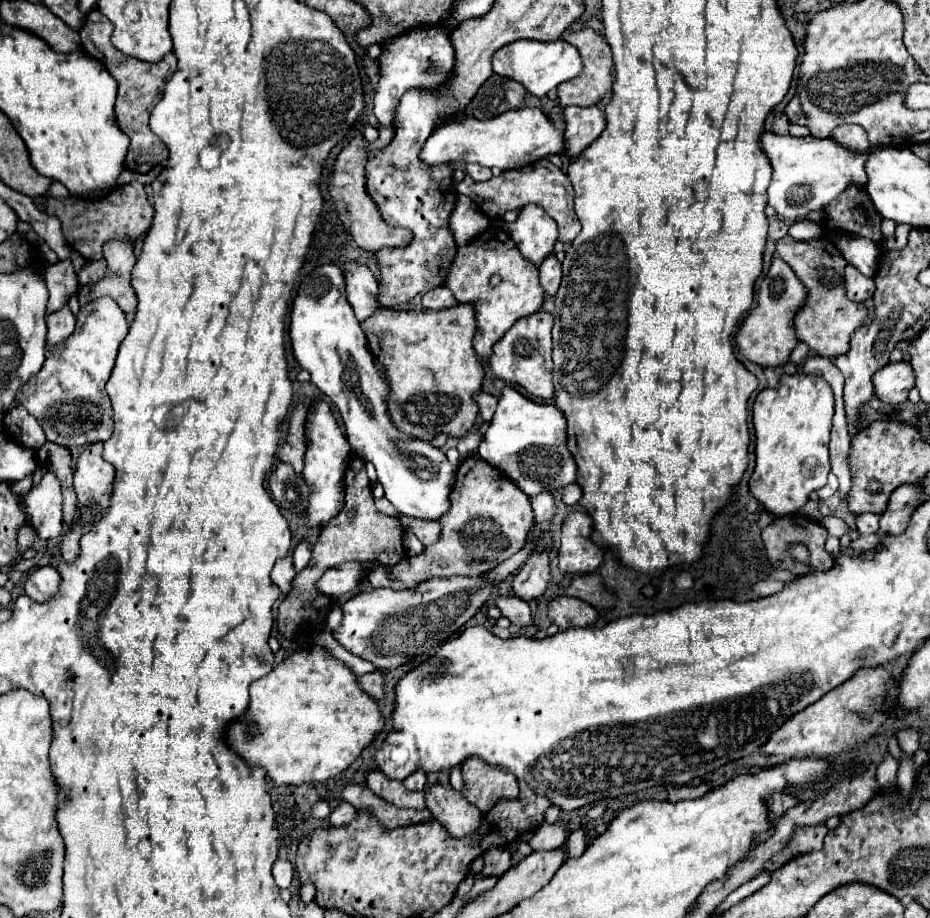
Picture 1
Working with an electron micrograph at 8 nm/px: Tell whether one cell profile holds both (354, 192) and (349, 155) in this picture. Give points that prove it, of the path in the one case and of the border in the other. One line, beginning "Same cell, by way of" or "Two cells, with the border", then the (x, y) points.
Same cell, by way of (356, 190), (356, 171)

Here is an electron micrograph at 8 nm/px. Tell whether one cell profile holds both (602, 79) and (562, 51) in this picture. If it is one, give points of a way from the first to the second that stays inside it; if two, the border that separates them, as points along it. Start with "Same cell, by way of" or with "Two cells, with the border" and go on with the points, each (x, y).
Two cells, with the border (556, 89), (562, 82), (576, 78), (583, 68), (582, 58), (580, 58), (578, 49), (569, 42), (564, 42), (564, 40), (560, 39)

